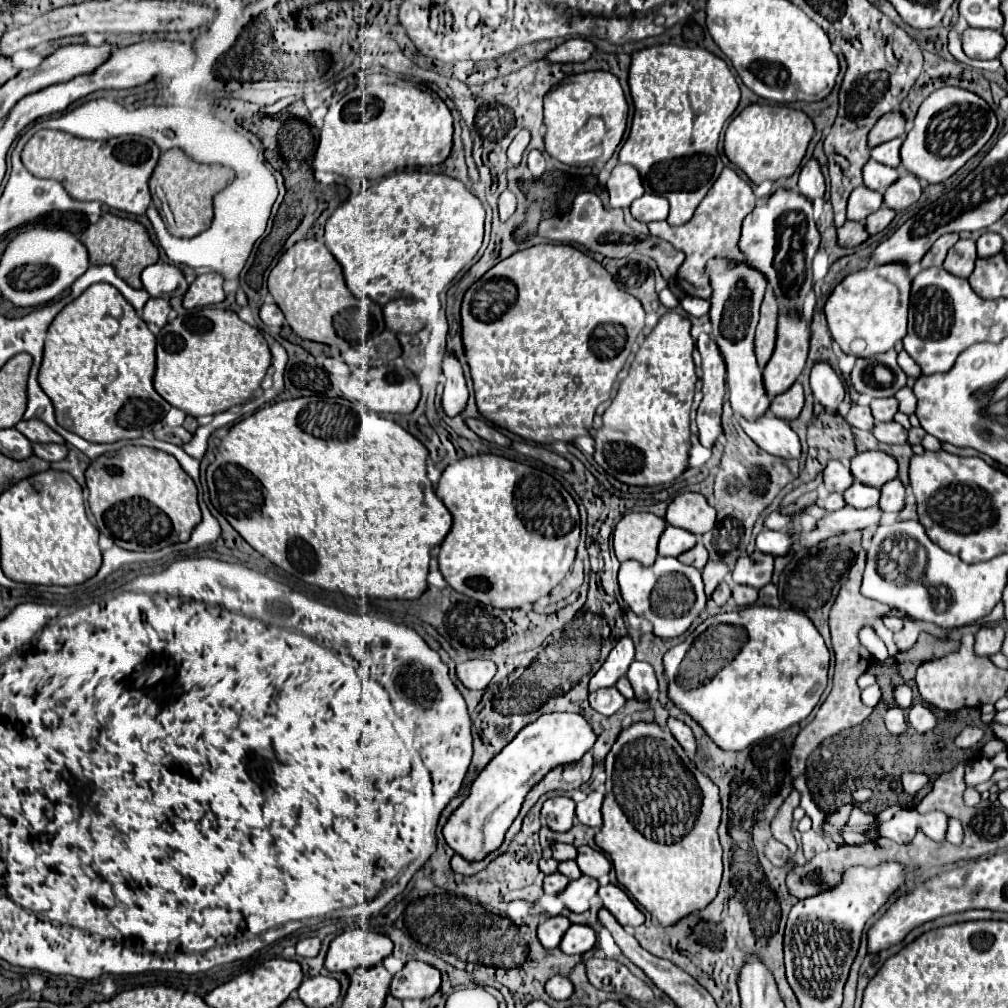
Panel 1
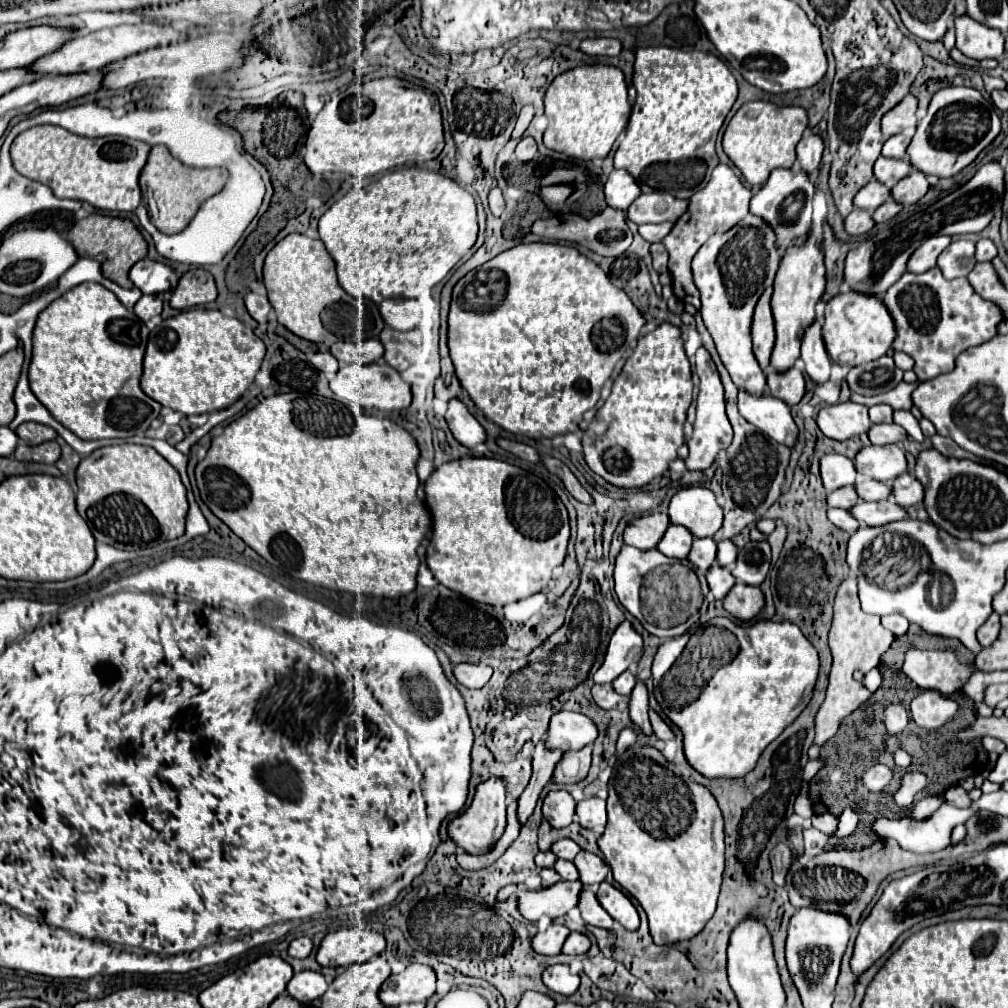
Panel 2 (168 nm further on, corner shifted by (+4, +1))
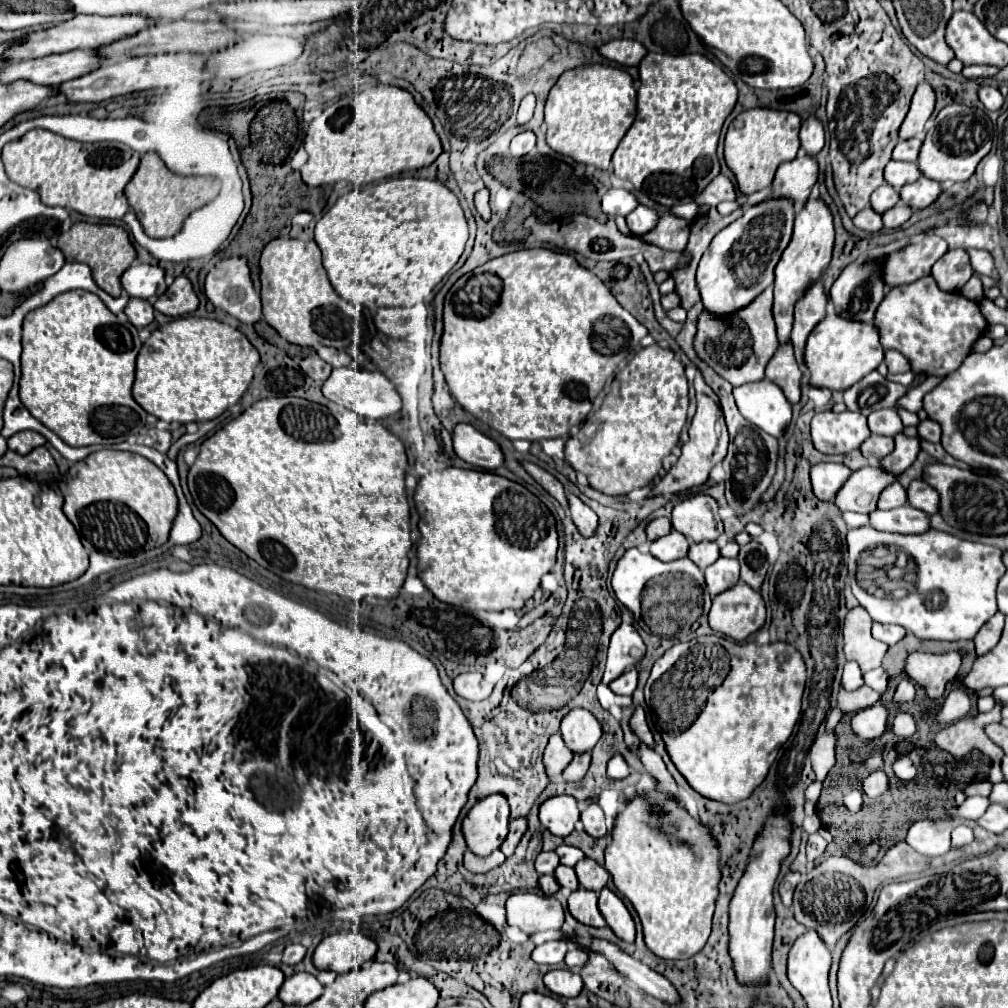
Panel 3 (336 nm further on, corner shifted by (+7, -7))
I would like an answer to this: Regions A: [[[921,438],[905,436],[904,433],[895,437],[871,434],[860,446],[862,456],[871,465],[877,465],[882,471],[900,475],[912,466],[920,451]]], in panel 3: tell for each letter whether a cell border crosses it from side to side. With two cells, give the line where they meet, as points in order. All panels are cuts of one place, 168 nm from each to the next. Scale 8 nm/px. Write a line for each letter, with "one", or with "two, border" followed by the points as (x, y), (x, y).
A: two, border (895, 437), (893, 449), (882, 457), (877, 462), (877, 465)

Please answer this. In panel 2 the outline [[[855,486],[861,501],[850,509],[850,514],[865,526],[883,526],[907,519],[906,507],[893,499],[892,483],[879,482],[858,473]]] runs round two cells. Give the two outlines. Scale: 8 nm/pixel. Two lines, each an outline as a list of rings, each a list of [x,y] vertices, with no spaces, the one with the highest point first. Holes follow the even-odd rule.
[[[858,473],[855,486],[862,501],[882,501],[893,498],[892,483],[879,482]]]
[[[894,499],[882,501],[860,501],[850,509],[850,514],[865,526],[883,526],[890,522],[907,519],[906,507],[899,506]]]

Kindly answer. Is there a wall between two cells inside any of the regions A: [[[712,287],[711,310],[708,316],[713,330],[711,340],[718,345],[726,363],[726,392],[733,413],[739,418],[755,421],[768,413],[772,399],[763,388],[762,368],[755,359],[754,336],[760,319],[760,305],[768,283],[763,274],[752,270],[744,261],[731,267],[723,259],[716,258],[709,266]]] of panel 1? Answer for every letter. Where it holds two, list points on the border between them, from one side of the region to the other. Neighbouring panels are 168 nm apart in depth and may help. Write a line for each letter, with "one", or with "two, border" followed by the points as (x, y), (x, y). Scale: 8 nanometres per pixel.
A: one

